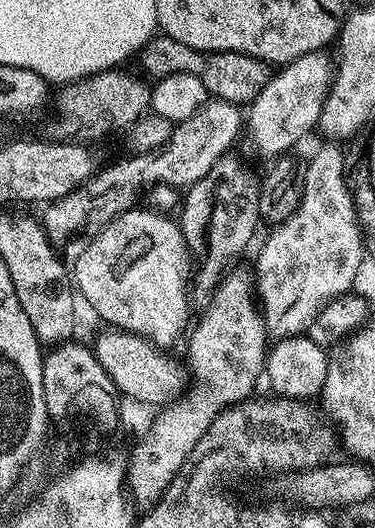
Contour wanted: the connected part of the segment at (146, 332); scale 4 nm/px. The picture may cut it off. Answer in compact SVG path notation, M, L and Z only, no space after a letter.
M134 207L128 209L126 213L120 213L118 217L114 217L108 225L100 226L92 234L93 242L82 251L77 257L77 262L71 265L71 277L75 282L75 289L78 294L85 296L85 301L102 317L106 322L106 326L117 329L124 329L126 333L135 333L138 337L145 338L146 341L153 342L158 347L169 347L172 341L182 340L183 334L186 332L189 321L189 277L191 281L191 269L189 273L189 261L191 262L191 254L189 247L185 242L185 236L181 233L181 226L172 216L164 213L154 212L149 207Z

